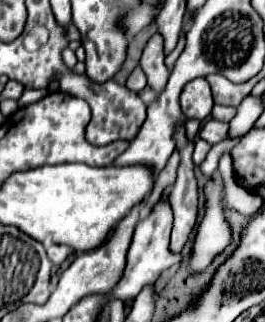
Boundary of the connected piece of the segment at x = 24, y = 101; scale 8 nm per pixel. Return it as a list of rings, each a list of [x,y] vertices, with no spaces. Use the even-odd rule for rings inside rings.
[[[39,88],[39,90],[25,90],[25,92],[23,92],[23,96],[21,96],[17,102],[19,102],[19,106],[27,106],[27,104],[33,104],[33,102],[37,102],[37,100],[45,98],[45,96],[47,96],[47,88]]]

